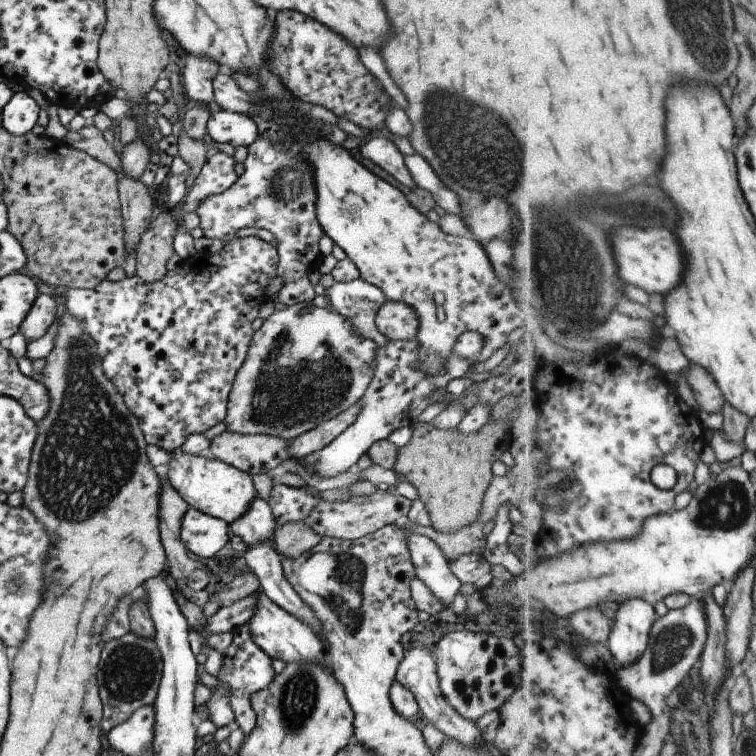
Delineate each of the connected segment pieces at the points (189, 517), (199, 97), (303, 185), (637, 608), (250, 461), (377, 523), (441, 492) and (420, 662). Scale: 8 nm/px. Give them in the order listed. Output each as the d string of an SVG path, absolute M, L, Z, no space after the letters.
M188 506L181 518L179 538L183 546L197 558L220 556L221 548L229 545L228 524Z
M186 54L185 66L180 77L185 99L214 108L211 80L221 69L211 60Z
M256 138L250 145L244 162L244 172L237 177L237 180L219 194L207 196L195 214L199 218L198 227L207 238L211 240L221 240L226 243L235 237L237 230L243 228L264 228L269 230L275 238L276 251L278 254L276 276L283 280L283 285L278 290L277 301L283 306L306 303L313 301L319 292L307 279L307 272L316 270L317 265L322 260L319 253L319 238L324 232L321 230L317 218L315 218L315 190L313 190L313 174L307 166L307 162L301 156L294 156L295 149L290 147L285 140L273 144L267 138Z
M631 599L619 604L607 646L623 667L645 654L657 619L655 606L650 601Z
M222 431L208 442L206 455L251 476L267 474L290 458L287 446L291 441L261 433L244 435Z
M376 490L370 495L349 497L345 501L324 501L322 499L315 504L315 508L309 512L307 524L317 536L331 536L337 540L353 540L375 532L378 528L405 517L411 506L411 500L400 495L392 495L390 492Z
M502 419L495 422L494 432L491 432L489 437L477 431L461 434L461 432L457 432L456 427L438 429L431 422L421 424L421 422L415 421L412 424L413 434L411 434L411 438L409 438L409 442L405 446L397 449L397 458L392 471L395 475L405 478L405 481L417 490L418 500L423 502L429 520L431 520L431 527L437 532L451 534L457 532L459 528L475 522L481 508L483 494L493 477L490 469L491 464L497 458L509 457L503 450L498 449L497 444L498 442L509 442L509 426L507 424L511 420Z
M413 647L408 651L404 651L403 658L399 662L397 670L395 672L395 681L397 685L403 686L413 694L415 702L419 712L423 714L423 718L433 724L444 738L449 740L455 740L459 744L463 744L465 748L473 748L473 746L479 746L481 742L487 741L483 734L479 733L477 727L475 727L474 721L465 720L461 718L459 714L449 706L449 702L443 698L441 690L439 688L439 680L437 680L437 674L435 672L435 664L432 656L421 647Z

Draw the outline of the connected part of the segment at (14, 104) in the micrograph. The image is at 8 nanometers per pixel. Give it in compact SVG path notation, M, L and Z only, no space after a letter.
M14 89L1 108L1 127L9 134L28 135L39 116L39 107L25 90Z

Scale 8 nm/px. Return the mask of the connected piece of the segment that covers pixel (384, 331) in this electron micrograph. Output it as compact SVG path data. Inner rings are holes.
M385 301L375 313L376 329L388 341L411 340L417 334L419 322L413 308L399 301Z

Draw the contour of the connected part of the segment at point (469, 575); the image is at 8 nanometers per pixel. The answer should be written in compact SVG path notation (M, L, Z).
M459 554L457 558L446 561L460 584L471 584L478 592L493 580L490 571L491 561L486 556Z

